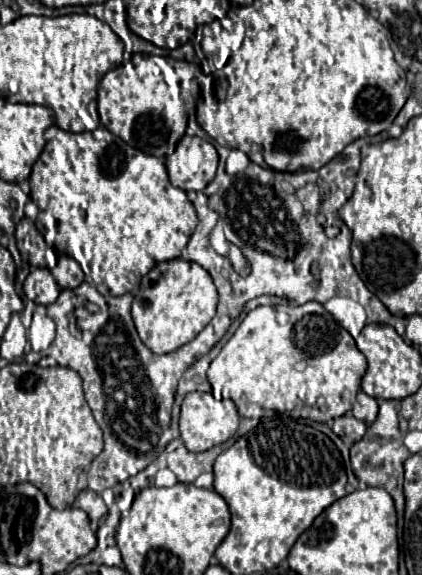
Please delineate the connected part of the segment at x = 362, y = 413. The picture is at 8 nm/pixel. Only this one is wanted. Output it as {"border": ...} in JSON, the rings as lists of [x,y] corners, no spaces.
{"border":[[[359,391],[359,393],[357,393],[357,401],[355,401],[351,413],[353,413],[357,419],[361,419],[361,421],[365,421],[367,425],[371,425],[371,423],[375,421],[375,417],[377,417],[377,411],[379,411],[377,401],[375,401],[373,397],[365,395],[363,391]]]}

